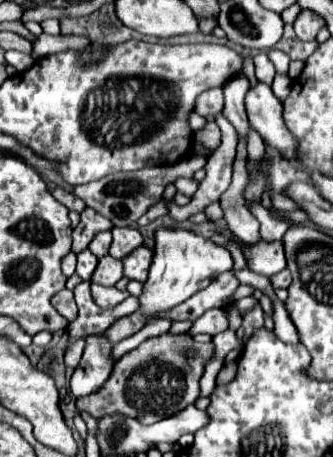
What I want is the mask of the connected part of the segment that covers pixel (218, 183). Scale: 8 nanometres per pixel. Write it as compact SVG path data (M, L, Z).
M223 113L215 115L215 123L221 129L221 145L209 155L207 165L205 165L207 175L201 181L195 195L191 197L191 205L175 205L173 203L173 197L177 193L175 185L171 183L169 187L165 187L163 201L165 201L165 205L169 209L169 217L173 221L182 221L191 214L204 211L208 205L217 201L217 197L221 197L223 191L227 191L227 187L231 183L231 167L233 167L233 161L235 161L237 133L233 131L233 125L229 121L225 121Z

